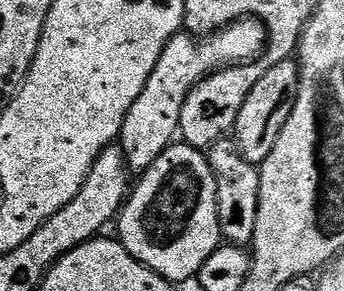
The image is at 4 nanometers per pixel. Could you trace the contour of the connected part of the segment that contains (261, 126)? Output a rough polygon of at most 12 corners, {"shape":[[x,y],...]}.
{"shape":[[295,58],[266,69],[234,128],[259,165],[274,153],[298,101]]}

